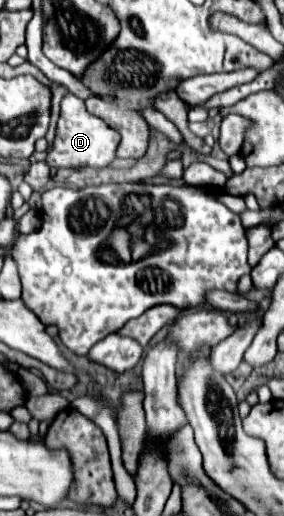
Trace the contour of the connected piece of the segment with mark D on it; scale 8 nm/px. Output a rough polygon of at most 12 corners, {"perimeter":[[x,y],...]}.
{"perimeter":[[62,100],[50,168],[106,168],[120,134]]}

